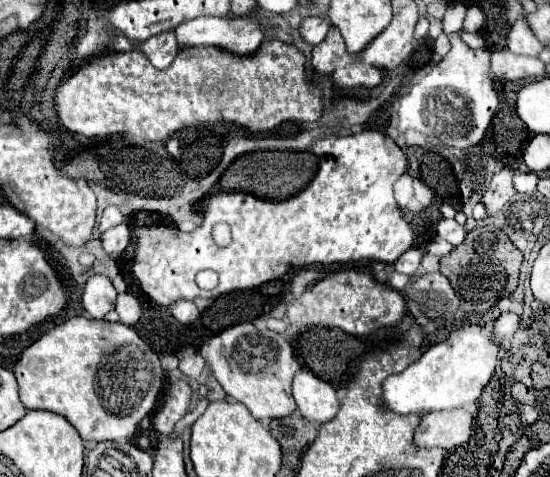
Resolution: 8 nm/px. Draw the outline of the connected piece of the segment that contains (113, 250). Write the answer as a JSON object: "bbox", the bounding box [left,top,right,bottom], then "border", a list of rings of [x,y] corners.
{"bbox":[100,223,130,257],"border":[[[120,223],[118,227],[112,227],[110,231],[106,231],[100,239],[102,239],[102,245],[104,245],[106,253],[110,257],[118,257],[130,241],[130,227],[126,223]]]}

